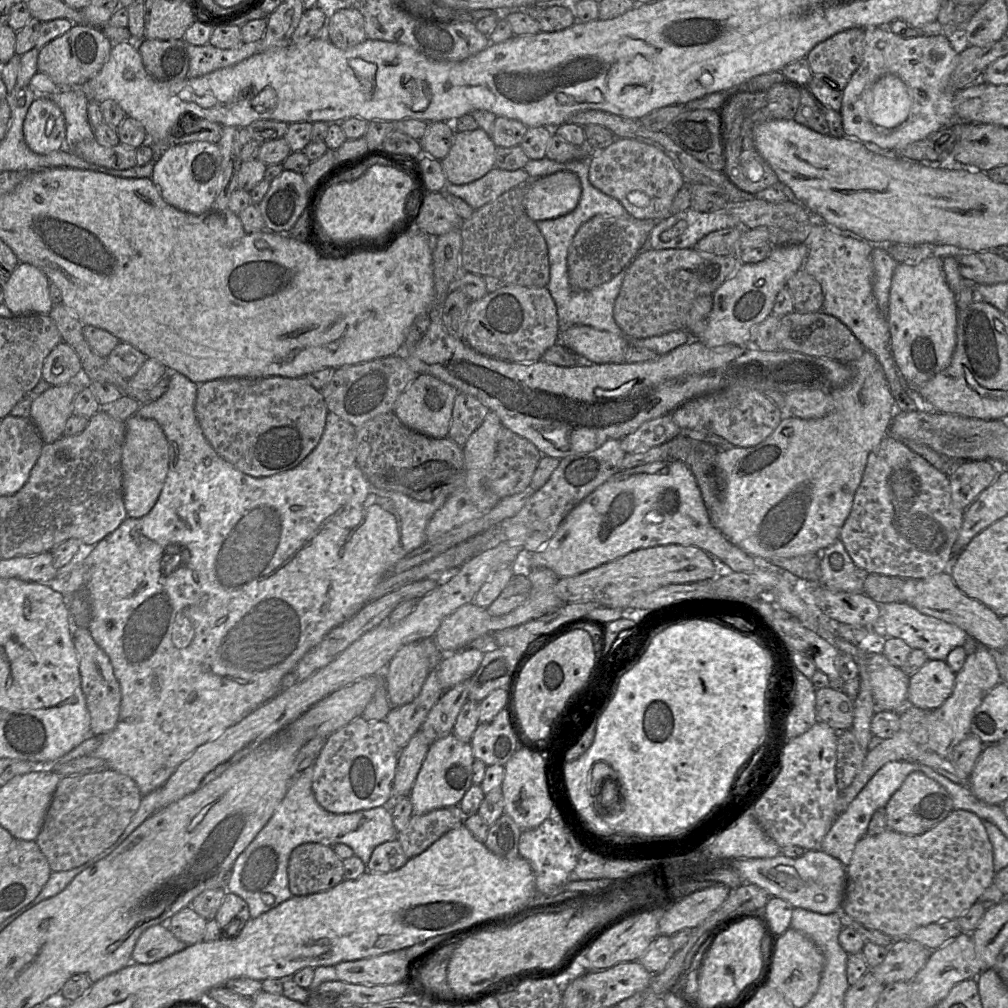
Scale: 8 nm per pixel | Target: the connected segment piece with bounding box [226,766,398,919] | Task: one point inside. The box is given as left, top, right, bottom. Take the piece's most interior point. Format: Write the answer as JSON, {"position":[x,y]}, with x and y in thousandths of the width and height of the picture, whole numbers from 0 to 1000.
{"position":[257,869]}

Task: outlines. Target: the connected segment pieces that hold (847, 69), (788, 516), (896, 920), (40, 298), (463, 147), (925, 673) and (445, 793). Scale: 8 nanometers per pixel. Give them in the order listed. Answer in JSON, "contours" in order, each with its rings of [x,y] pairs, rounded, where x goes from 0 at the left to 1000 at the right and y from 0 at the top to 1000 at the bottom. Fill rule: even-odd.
{"contours":[[[[844,28],[812,43],[800,56],[806,72],[827,80],[836,89],[855,62],[858,34],[857,28]]],[[[858,347],[856,352],[843,362],[846,366],[844,377],[839,382],[823,388],[827,398],[827,405],[822,411],[809,416],[778,413],[767,430],[755,439],[745,443],[723,442],[720,445],[713,445],[711,449],[710,459],[718,476],[718,486],[715,487],[715,496],[705,499],[705,504],[703,504],[704,516],[726,540],[750,555],[788,553],[807,548],[814,549],[832,535],[833,526],[843,510],[848,489],[854,479],[861,452],[880,433],[883,421],[891,408],[876,365],[865,349]],[[782,424],[787,426],[785,433],[777,431],[777,426]]],[[[945,804],[936,814],[913,828],[895,827],[880,821],[871,828],[855,830],[839,860],[834,906],[838,912],[866,920],[885,933],[893,933],[911,920],[957,907],[985,877],[986,868],[985,840],[976,814],[963,805]]],[[[19,261],[7,278],[4,302],[14,313],[32,311],[49,313],[53,306],[49,284],[49,277],[40,267],[28,261]]],[[[476,126],[451,132],[449,144],[437,161],[443,182],[469,181],[491,166],[492,144]]],[[[921,655],[903,671],[901,696],[917,704],[936,699],[946,685],[948,668],[938,656]]],[[[448,727],[427,738],[406,787],[409,807],[417,809],[431,803],[455,799],[460,788],[469,778],[470,754],[467,737],[455,734]]]]}

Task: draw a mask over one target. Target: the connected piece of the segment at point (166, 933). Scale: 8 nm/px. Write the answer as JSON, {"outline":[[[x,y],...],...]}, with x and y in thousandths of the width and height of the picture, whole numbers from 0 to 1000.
{"outline":[[[166,917],[152,918],[145,922],[136,933],[130,954],[151,956],[179,944],[185,939],[186,937],[176,932],[167,922]]]}

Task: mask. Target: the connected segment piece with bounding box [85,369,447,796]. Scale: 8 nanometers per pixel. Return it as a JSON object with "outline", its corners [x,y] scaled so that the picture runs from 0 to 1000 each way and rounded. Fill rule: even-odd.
{"outline":[[[167,366],[166,369],[166,374],[168,376],[166,388],[157,396],[141,401],[134,410],[134,412],[138,414],[154,417],[161,425],[167,438],[168,462],[162,484],[152,504],[144,512],[140,514],[126,513],[114,527],[97,538],[92,543],[90,549],[84,554],[85,584],[90,604],[90,615],[86,624],[89,626],[94,637],[108,652],[113,669],[120,684],[120,701],[117,716],[112,724],[101,730],[97,730],[99,731],[99,738],[91,749],[105,755],[107,763],[114,764],[129,771],[135,777],[142,790],[154,784],[158,784],[174,766],[176,761],[197,740],[216,732],[226,722],[235,718],[256,701],[272,692],[279,686],[279,675],[282,670],[289,666],[308,644],[316,639],[328,624],[347,614],[360,601],[369,596],[368,588],[370,584],[383,570],[387,570],[386,566],[390,562],[402,551],[416,544],[423,538],[422,525],[425,517],[429,511],[438,503],[443,495],[443,491],[434,489],[428,496],[417,497],[400,489],[376,485],[370,482],[363,475],[353,458],[352,424],[326,408],[323,412],[321,428],[315,440],[295,462],[285,467],[264,473],[251,473],[242,470],[220,455],[203,435],[193,411],[193,398],[196,382],[178,369],[168,369]]]}

